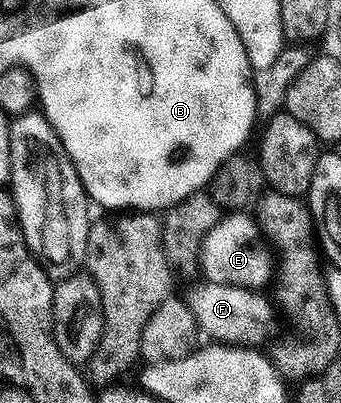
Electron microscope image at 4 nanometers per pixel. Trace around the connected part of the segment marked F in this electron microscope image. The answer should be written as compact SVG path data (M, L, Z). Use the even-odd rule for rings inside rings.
M201 281L194 283L184 292L187 305L198 322L198 330L203 336L211 335L211 340L223 345L261 348L261 343L269 344L275 338L274 330L278 327L279 312L275 304L265 294L249 291L247 287L224 285ZM270 339L270 340L269 340Z

